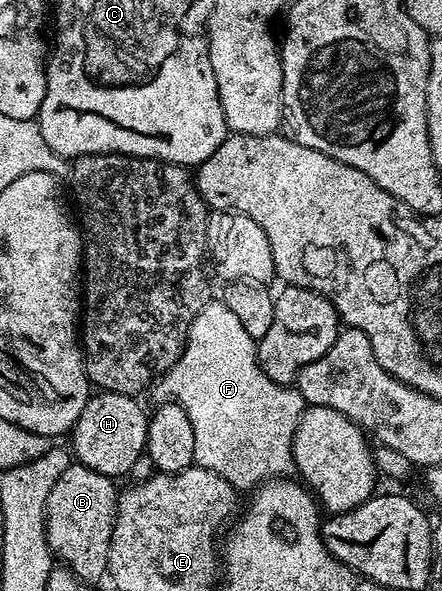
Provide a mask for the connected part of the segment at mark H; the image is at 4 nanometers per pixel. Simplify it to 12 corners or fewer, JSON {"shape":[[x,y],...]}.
{"shape":[[92,393],[69,431],[74,461],[112,480],[147,448],[148,411]]}

